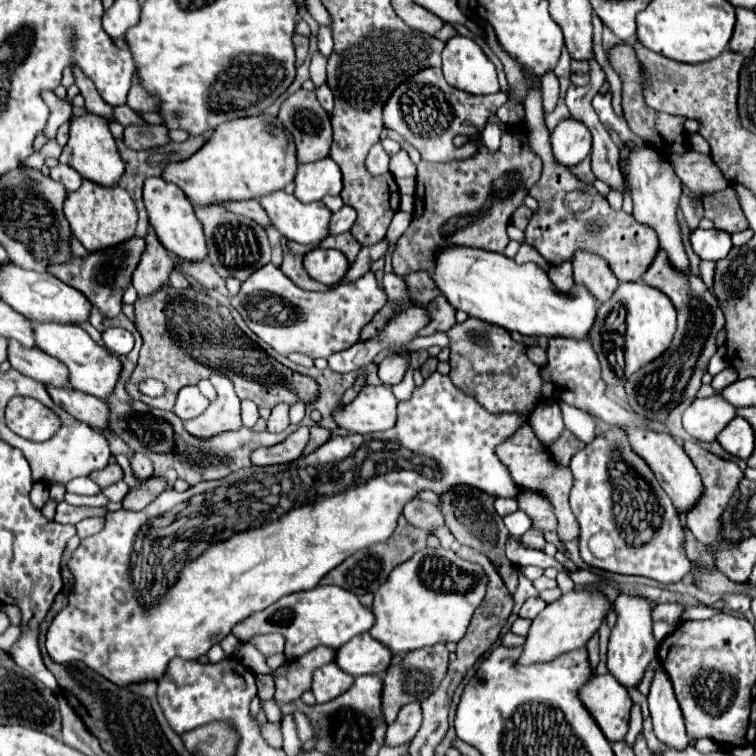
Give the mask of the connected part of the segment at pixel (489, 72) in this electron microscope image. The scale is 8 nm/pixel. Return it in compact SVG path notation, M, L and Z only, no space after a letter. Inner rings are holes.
M456 35L442 51L442 71L452 87L474 95L492 95L500 91L496 67L482 49L468 37Z

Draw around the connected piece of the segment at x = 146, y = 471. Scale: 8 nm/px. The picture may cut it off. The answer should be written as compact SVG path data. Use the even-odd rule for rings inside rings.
M134 453L130 457L130 467L132 467L134 477L138 477L138 479L148 479L150 475L154 475L152 461L146 455L140 455L140 453Z

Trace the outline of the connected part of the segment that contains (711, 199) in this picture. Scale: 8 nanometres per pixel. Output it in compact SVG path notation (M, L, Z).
M726 187L722 191L704 195L702 205L704 205L704 217L714 221L716 229L722 229L728 233L738 233L748 229L748 221L744 217L744 211L740 207L734 187Z

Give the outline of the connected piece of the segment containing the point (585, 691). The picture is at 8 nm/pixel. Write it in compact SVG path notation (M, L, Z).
M610 673L590 675L588 683L580 687L578 695L610 743L622 741L626 737L632 699L628 689L612 679Z

